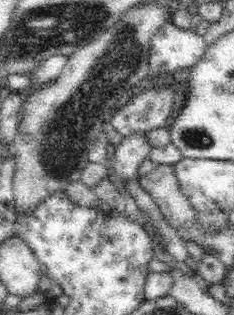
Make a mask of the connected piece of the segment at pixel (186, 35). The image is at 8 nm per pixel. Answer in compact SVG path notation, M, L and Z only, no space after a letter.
M166 22L150 39L148 59L150 79L154 79L159 73L172 72L177 68L193 68L205 50L206 43L202 35L195 33L191 28L179 28L172 22Z

